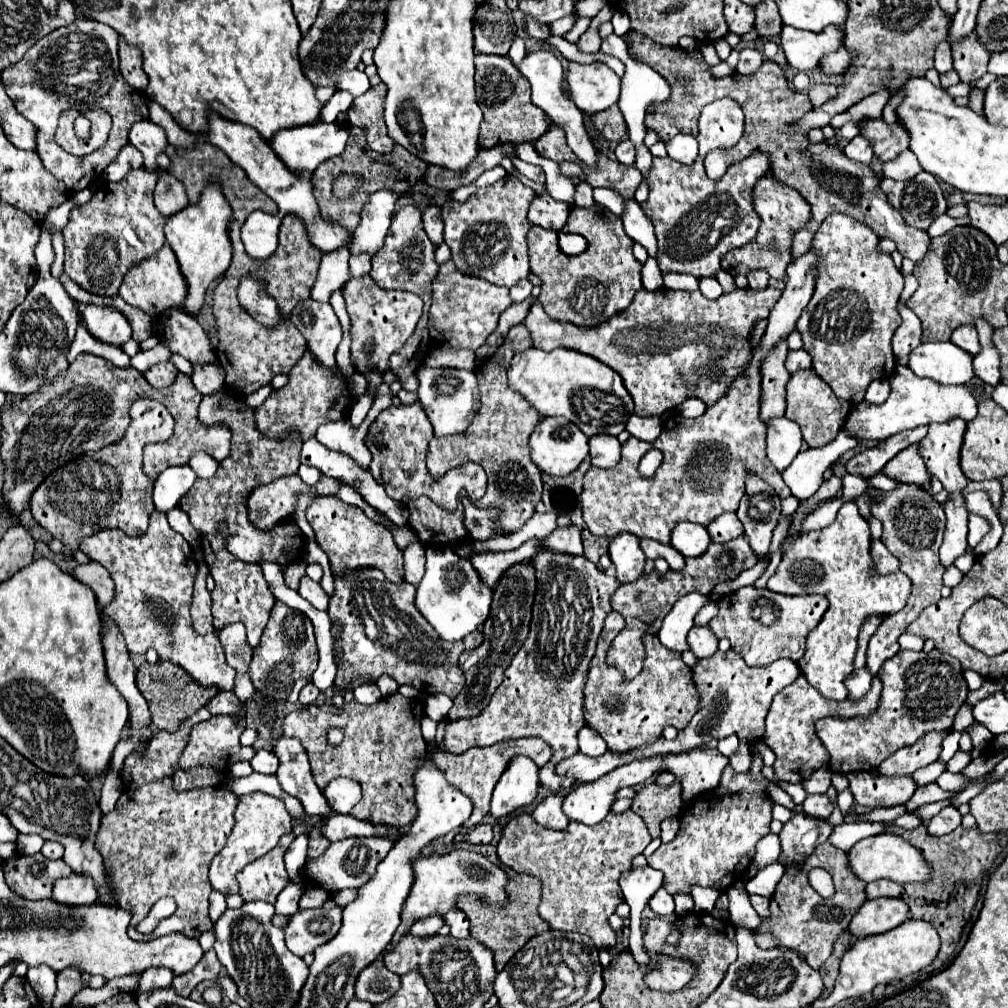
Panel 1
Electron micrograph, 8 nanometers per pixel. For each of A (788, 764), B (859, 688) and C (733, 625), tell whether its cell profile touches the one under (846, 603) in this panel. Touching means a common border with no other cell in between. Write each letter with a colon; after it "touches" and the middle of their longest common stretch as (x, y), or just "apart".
A: touches (819, 692)
B: touches (845, 684)
C: touches (819, 620)

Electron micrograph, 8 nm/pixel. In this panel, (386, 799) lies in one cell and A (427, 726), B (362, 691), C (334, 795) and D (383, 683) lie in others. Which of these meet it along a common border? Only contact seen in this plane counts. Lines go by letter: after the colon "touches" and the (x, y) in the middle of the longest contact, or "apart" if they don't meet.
A: touches (420, 728)
B: touches (367, 704)
C: touches (351, 779)
D: touches (390, 693)

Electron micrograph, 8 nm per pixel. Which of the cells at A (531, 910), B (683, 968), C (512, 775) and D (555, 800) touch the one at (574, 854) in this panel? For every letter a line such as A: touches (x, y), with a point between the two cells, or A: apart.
A: touches (540, 895)
B: apart
C: touches (515, 813)
D: touches (544, 825)

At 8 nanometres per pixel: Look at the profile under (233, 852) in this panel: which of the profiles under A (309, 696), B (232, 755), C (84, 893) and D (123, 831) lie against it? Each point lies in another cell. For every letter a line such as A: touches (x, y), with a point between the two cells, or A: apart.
A: apart
B: apart
C: apart
D: touches (224, 844)

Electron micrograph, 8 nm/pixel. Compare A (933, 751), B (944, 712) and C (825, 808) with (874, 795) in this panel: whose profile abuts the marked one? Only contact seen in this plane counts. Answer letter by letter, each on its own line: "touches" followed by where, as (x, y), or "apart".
A: touches (895, 775)
B: touches (858, 772)
C: apart

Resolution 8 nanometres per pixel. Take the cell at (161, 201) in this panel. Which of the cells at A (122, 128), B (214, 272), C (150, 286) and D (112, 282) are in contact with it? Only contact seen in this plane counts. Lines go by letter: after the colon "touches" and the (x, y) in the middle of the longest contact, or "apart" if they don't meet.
A: apart
B: touches (178, 211)
C: apart
D: touches (153, 200)

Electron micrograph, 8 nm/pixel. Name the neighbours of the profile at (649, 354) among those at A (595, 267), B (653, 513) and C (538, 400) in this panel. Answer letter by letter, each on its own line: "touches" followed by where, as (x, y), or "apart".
A: touches (580, 325)
B: touches (734, 379)
C: touches (599, 361)

